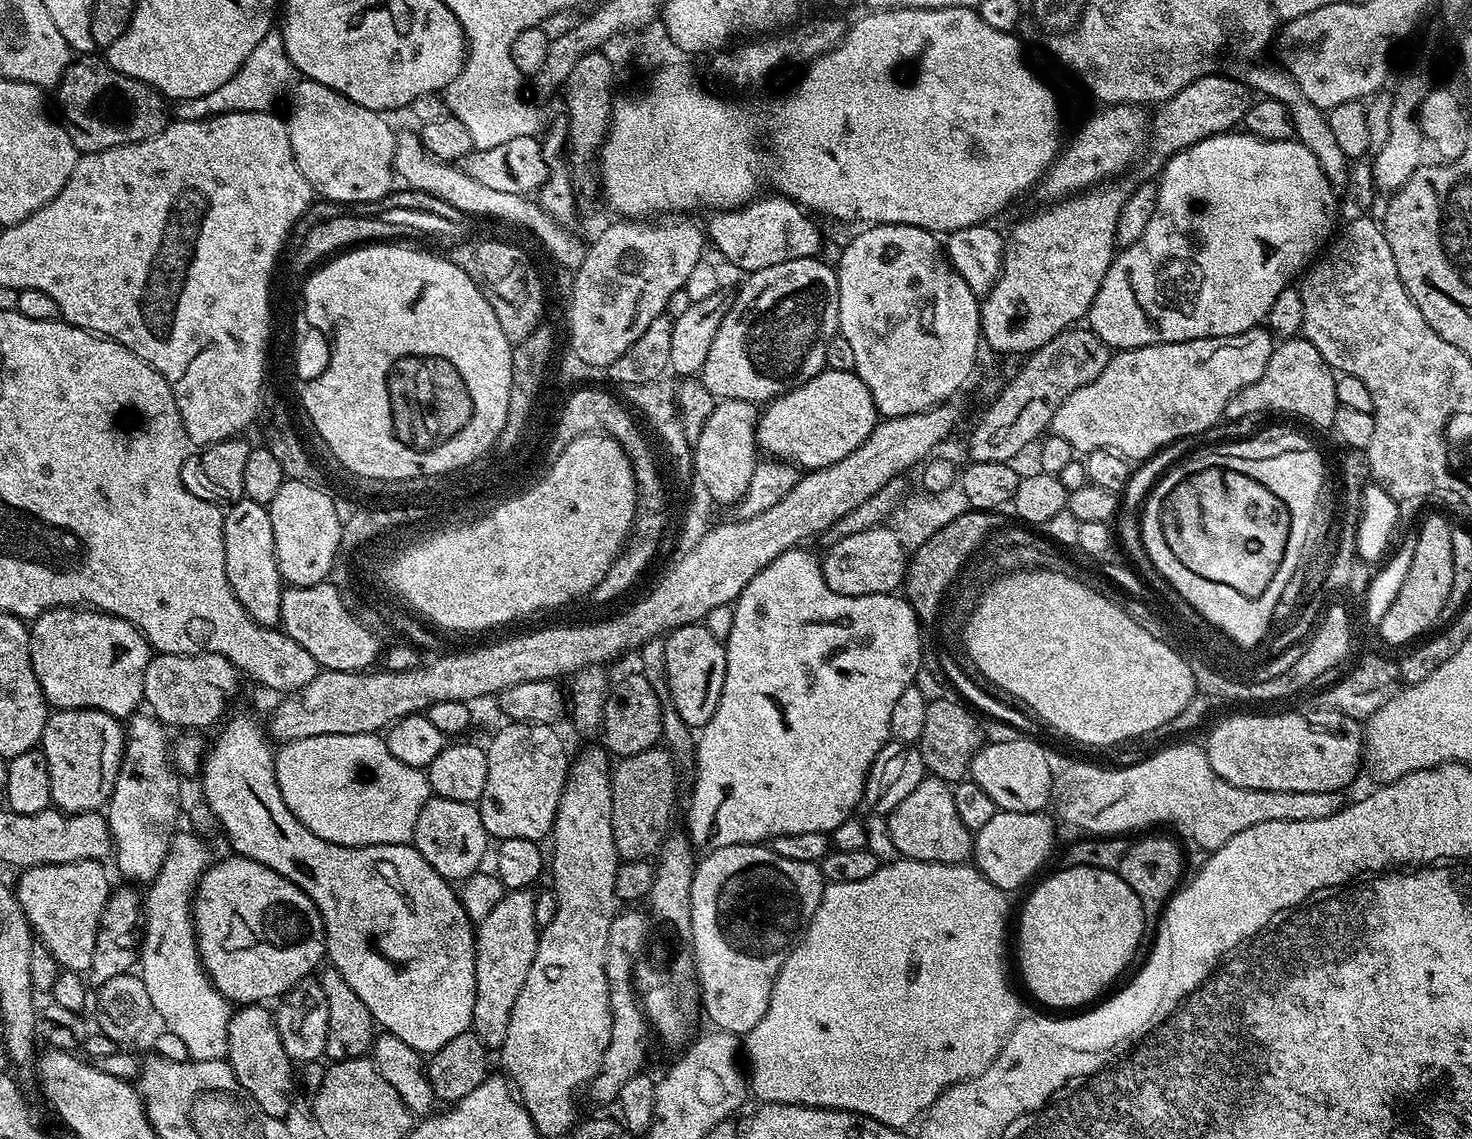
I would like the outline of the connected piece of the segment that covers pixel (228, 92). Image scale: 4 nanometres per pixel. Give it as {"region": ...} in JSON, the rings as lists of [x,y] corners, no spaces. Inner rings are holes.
{"region":[[[273,30],[265,34],[262,42],[258,42],[258,46],[254,46],[254,50],[250,50],[246,62],[242,62],[242,66],[238,70],[238,74],[234,74],[234,78],[222,82],[222,86],[218,86],[218,90],[210,90],[210,94],[202,94],[202,98],[186,98],[175,101],[171,105],[170,116],[172,120],[205,120],[211,116],[221,116],[231,112],[267,112],[275,109],[277,107],[275,104],[283,96],[285,99],[286,93],[291,89],[293,83],[294,69],[286,54],[284,37],[279,31]]]}

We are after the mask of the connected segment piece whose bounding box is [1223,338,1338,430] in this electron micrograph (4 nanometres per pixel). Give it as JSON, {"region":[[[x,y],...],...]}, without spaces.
{"region":[[[1303,338],[1280,340],[1270,354],[1270,362],[1266,362],[1266,370],[1262,370],[1262,378],[1258,382],[1250,382],[1230,402],[1226,402],[1223,414],[1225,421],[1260,416],[1264,412],[1285,412],[1288,416],[1297,416],[1308,424],[1317,424],[1325,430],[1331,429],[1336,403],[1337,373],[1314,350],[1314,346]]]}

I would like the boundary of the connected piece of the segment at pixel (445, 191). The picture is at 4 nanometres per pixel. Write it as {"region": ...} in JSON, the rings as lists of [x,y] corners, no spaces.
{"region":[[[400,130],[397,133],[393,171],[399,179],[400,177],[403,179],[401,181],[407,187],[434,194],[462,210],[466,216],[472,216],[472,214],[498,216],[502,212],[504,197],[500,190],[489,189],[482,182],[478,182],[477,179],[470,178],[469,175],[464,173],[463,169],[430,156],[417,131]]]}

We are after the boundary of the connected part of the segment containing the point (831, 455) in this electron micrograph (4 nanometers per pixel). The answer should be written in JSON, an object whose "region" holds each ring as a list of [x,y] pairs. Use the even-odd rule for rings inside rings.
{"region":[[[828,368],[819,372],[810,382],[790,390],[785,396],[778,396],[767,405],[768,408],[759,413],[756,421],[756,442],[761,449],[764,448],[769,457],[787,458],[795,464],[797,469],[811,470],[834,466],[834,462],[842,462],[846,454],[858,450],[866,442],[880,420],[873,395],[870,394],[866,382],[858,378],[855,372],[843,372]]]}

